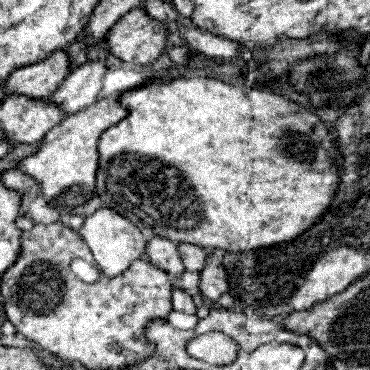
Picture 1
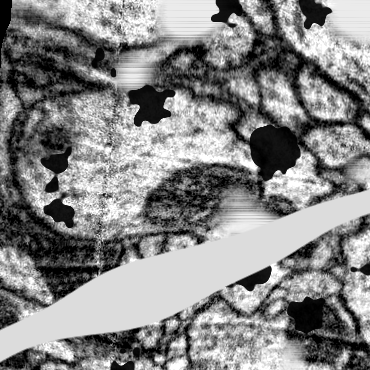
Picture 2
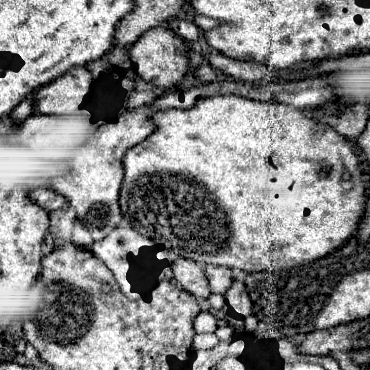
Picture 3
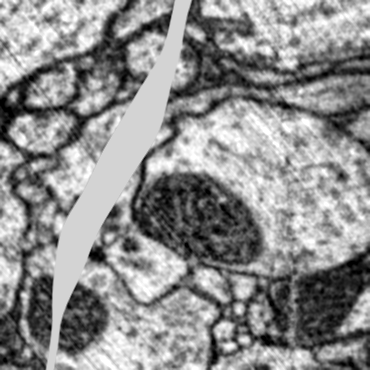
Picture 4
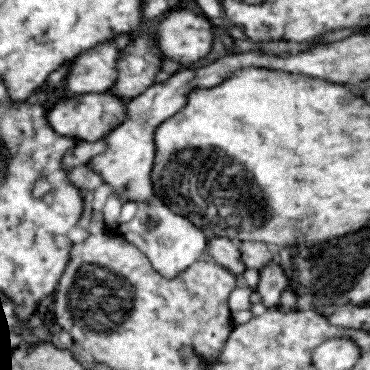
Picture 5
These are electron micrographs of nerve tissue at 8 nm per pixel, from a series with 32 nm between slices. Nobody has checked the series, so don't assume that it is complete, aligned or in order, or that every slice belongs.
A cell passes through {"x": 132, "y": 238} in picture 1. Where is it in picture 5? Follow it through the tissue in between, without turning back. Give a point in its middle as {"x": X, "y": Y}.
{"x": 172, "y": 243}

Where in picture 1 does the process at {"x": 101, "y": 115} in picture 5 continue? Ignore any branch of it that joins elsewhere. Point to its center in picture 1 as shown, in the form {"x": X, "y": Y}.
{"x": 23, "y": 121}

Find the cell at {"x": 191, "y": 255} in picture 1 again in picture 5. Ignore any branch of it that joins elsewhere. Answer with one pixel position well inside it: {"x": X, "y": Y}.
{"x": 256, "y": 254}

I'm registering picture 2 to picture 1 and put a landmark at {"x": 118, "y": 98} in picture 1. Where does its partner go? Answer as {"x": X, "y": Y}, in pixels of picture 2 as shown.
{"x": 247, "y": 113}

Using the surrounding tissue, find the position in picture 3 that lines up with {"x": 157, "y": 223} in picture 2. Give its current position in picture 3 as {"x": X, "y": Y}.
{"x": 213, "y": 251}

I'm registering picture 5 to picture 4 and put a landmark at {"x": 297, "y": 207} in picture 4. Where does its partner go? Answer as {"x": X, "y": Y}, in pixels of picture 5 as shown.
{"x": 306, "y": 172}

